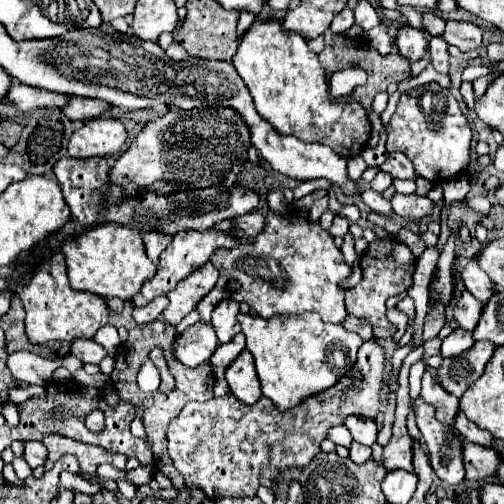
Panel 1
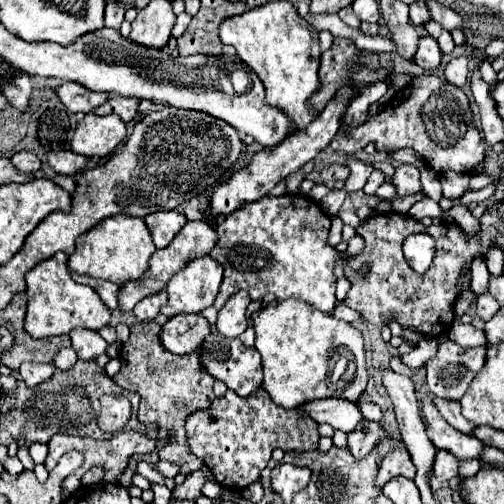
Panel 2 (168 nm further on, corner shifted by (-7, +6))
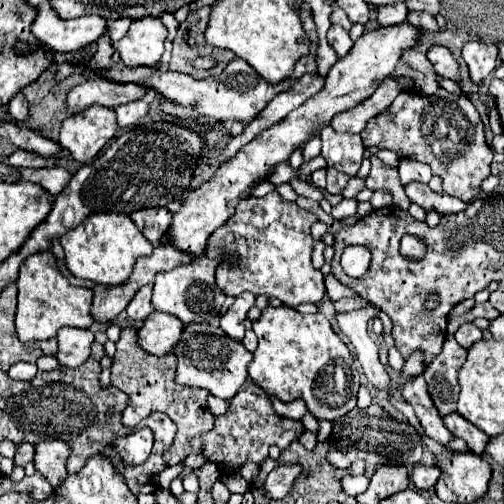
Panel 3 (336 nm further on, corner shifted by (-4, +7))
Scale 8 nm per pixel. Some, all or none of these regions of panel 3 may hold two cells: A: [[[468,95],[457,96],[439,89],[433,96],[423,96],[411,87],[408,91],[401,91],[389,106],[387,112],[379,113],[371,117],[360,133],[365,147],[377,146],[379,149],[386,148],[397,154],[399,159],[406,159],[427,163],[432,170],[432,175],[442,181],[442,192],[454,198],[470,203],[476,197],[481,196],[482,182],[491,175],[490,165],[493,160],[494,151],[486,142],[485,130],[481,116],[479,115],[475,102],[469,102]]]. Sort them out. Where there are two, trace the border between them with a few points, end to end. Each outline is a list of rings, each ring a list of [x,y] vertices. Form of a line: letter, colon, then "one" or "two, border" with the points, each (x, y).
A: one

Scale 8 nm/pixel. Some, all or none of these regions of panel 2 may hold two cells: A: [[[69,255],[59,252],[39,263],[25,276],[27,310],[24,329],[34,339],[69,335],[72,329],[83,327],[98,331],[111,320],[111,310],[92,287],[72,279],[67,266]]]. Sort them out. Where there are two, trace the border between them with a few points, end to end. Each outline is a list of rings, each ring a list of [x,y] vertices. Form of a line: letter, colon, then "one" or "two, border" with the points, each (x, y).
A: one

